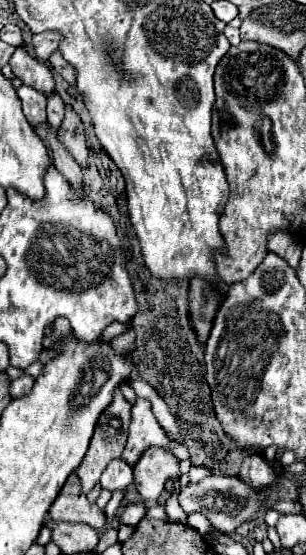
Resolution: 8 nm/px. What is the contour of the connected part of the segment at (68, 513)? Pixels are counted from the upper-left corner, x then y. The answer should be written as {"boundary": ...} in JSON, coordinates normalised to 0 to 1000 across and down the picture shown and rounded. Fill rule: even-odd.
{"boundary":[[[235,850],[203,876],[183,905],[157,919],[163,933],[183,941],[255,941],[288,944],[314,955],[327,955],[346,944],[346,926],[314,908],[294,908],[288,897],[268,890],[261,861]]]}

